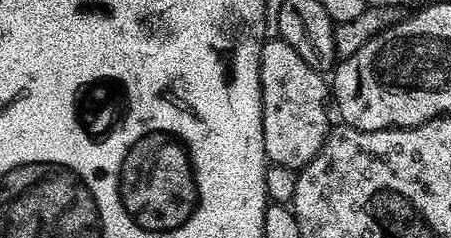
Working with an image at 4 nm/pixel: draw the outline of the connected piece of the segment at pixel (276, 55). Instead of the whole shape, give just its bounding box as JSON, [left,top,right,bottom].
[261,38,329,170]

